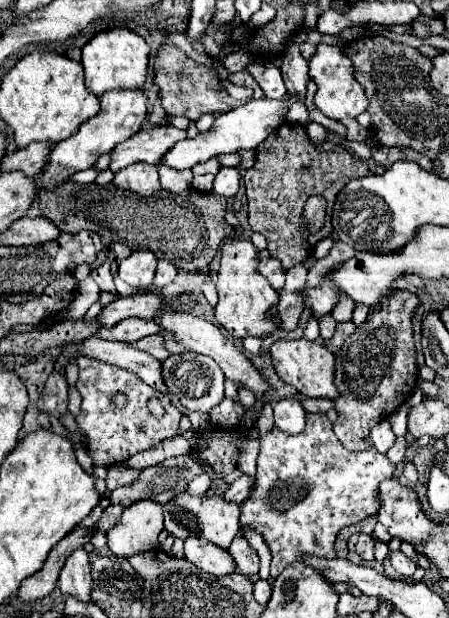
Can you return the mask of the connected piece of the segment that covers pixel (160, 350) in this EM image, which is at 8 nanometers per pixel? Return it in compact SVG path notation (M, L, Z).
M155 334L155 336L147 336L147 338L141 338L139 342L135 342L135 344L131 344L131 346L139 348L139 350L143 350L143 352L147 352L147 354L153 354L157 360L163 360L165 356L169 356L169 352L165 350L163 338L161 338L159 334Z

